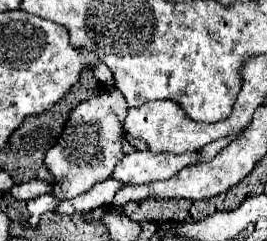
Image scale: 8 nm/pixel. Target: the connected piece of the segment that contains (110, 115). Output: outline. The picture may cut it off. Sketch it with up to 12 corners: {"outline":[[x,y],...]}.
{"outline":[[106,89],[70,109],[44,157],[72,199],[124,157],[126,99]]}

